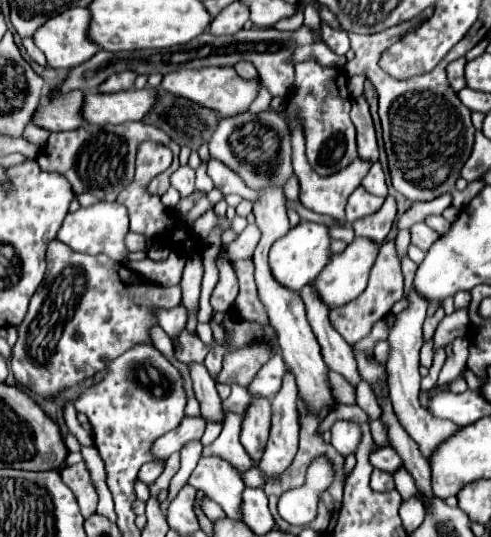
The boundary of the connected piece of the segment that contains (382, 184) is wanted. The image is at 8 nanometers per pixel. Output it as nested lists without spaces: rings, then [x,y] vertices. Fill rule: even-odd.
[[[376,161],[376,163],[370,167],[368,175],[362,179],[362,187],[364,187],[366,191],[370,191],[372,195],[386,197],[388,187],[386,187],[386,181],[384,181],[384,171],[382,171],[380,161]]]

